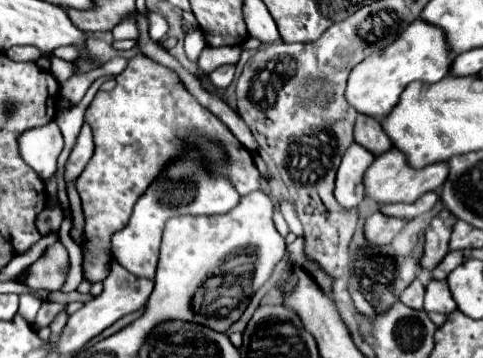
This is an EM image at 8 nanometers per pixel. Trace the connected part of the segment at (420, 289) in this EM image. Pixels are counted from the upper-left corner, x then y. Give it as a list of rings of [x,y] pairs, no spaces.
[[[415,279],[401,295],[399,295],[399,301],[405,303],[407,307],[411,309],[423,309],[423,297],[425,297],[425,285]]]

